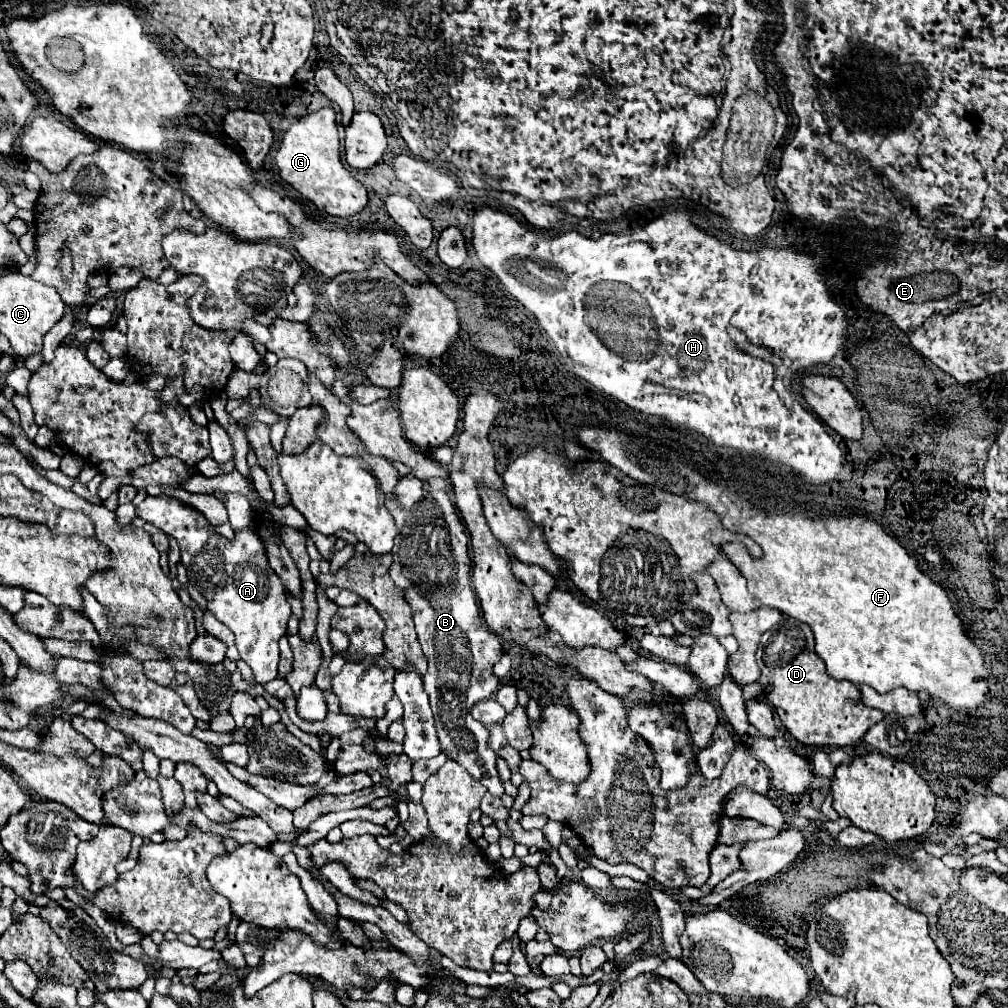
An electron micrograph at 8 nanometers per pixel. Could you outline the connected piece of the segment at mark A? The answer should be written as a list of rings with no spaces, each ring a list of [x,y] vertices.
[[[165,494],[146,497],[136,507],[136,517],[156,525],[168,537],[176,539],[180,549],[182,541],[190,545],[186,553],[180,553],[182,565],[188,569],[188,579],[208,599],[208,609],[216,615],[216,619],[236,635],[236,649],[250,665],[254,681],[266,685],[278,677],[278,641],[286,635],[286,623],[292,609],[284,597],[280,579],[268,567],[265,547],[258,531],[248,527],[238,531],[234,541],[224,539],[198,509]]]

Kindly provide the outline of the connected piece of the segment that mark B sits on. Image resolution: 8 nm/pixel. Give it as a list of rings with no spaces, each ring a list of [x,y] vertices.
[[[414,475],[402,477],[394,489],[396,505],[388,507],[396,527],[398,537],[392,549],[394,563],[390,567],[392,581],[402,589],[404,599],[412,607],[418,641],[428,659],[428,673],[424,677],[424,691],[430,697],[430,707],[434,713],[434,723],[438,731],[438,739],[442,745],[442,753],[452,757],[458,765],[462,765],[476,781],[480,781],[488,793],[500,797],[504,795],[504,787],[500,783],[496,771],[496,753],[488,747],[488,729],[470,715],[470,705],[488,699],[494,691],[498,691],[498,677],[492,671],[492,665],[502,657],[500,639],[486,627],[482,618],[478,597],[470,583],[470,555],[468,555],[468,533],[462,527],[462,521],[452,505],[452,483],[450,479],[436,479],[436,485],[428,485]]]

